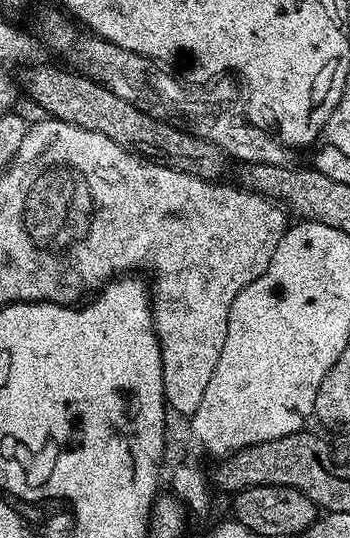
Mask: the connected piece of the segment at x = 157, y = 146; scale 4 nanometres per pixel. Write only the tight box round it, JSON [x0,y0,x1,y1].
[24,64,228,182]

